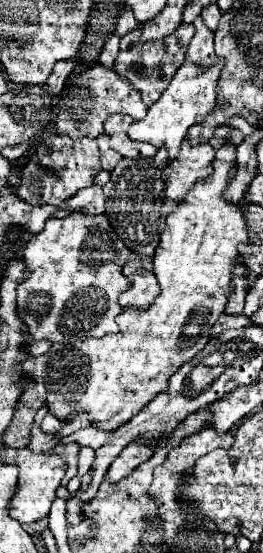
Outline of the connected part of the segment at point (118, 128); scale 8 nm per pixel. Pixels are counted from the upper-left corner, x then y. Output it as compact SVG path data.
M110 114L104 122L104 132L110 136L110 148L128 158L152 158L158 150L150 144L134 142L128 138L128 126L132 124L132 116L128 114Z

